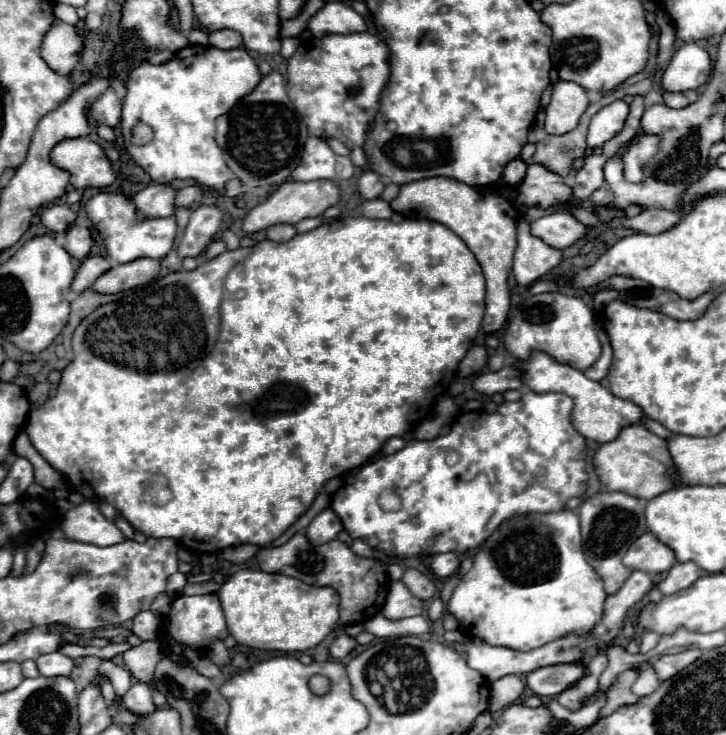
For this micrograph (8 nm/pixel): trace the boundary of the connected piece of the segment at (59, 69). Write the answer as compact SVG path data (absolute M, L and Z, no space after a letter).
M54 18L50 30L44 34L40 56L56 74L70 74L78 64L78 54L84 46L82 36L70 24Z

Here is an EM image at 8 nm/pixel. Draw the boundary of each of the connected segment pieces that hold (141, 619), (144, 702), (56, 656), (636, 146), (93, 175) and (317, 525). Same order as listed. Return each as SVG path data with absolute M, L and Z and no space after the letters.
M140 612L136 618L134 618L134 626L132 626L132 632L136 636L140 636L142 640L156 640L158 634L160 634L162 626L160 626L160 620L158 616L154 616L152 612Z
M146 682L132 684L132 688L126 692L126 696L122 700L124 700L126 708L130 712L134 712L136 716L148 716L156 710L156 706L152 702L152 688Z
M60 652L42 654L36 660L36 664L38 664L38 670L42 676L70 676L70 672L74 668L74 660Z
M638 132L632 142L620 152L620 160L624 164L624 180L628 182L642 182L646 162L656 156L660 148L660 138L656 134Z
M88 138L60 140L50 152L50 162L70 172L70 184L74 188L106 188L116 178L100 144Z
M324 510L320 512L312 524L306 528L306 536L310 538L310 542L314 542L314 546L322 544L322 542L330 542L338 536L338 532L342 530L342 522L340 518L334 514L334 510Z

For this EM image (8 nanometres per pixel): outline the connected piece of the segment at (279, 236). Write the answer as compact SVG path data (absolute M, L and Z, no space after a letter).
M276 224L276 226L266 228L266 236L268 236L270 240L274 240L274 242L286 242L286 240L290 240L292 236L296 236L296 230L294 230L294 226L290 226L290 224Z

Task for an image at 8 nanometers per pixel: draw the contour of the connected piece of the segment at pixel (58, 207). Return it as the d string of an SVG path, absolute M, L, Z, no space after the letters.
M54 204L42 210L40 214L42 224L54 232L54 234L62 234L68 230L68 226L76 220L76 212L68 206L68 204Z

